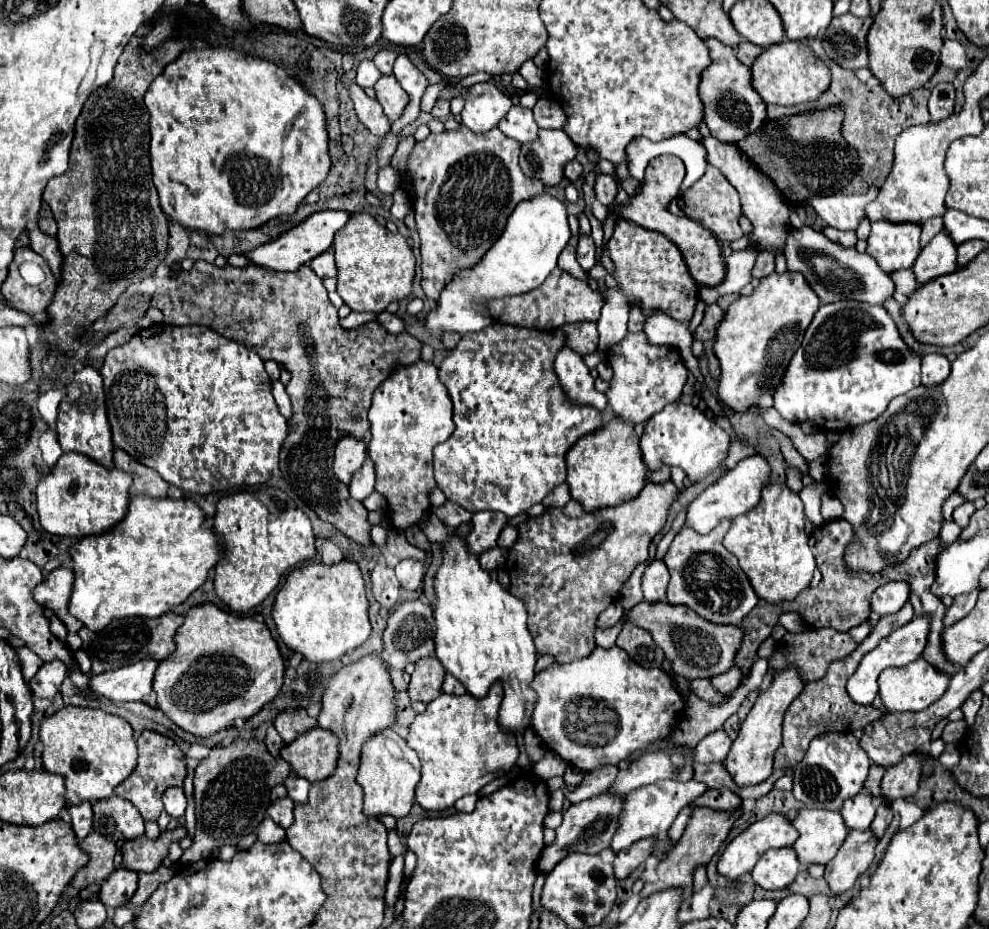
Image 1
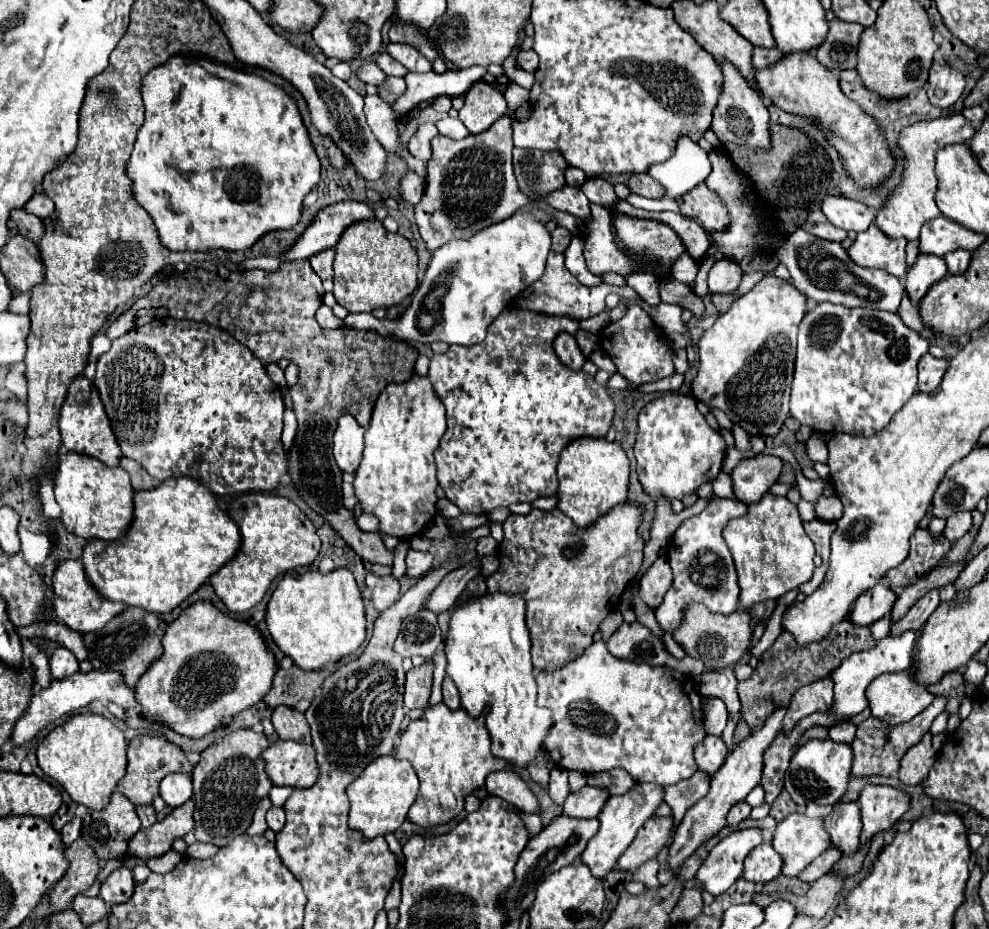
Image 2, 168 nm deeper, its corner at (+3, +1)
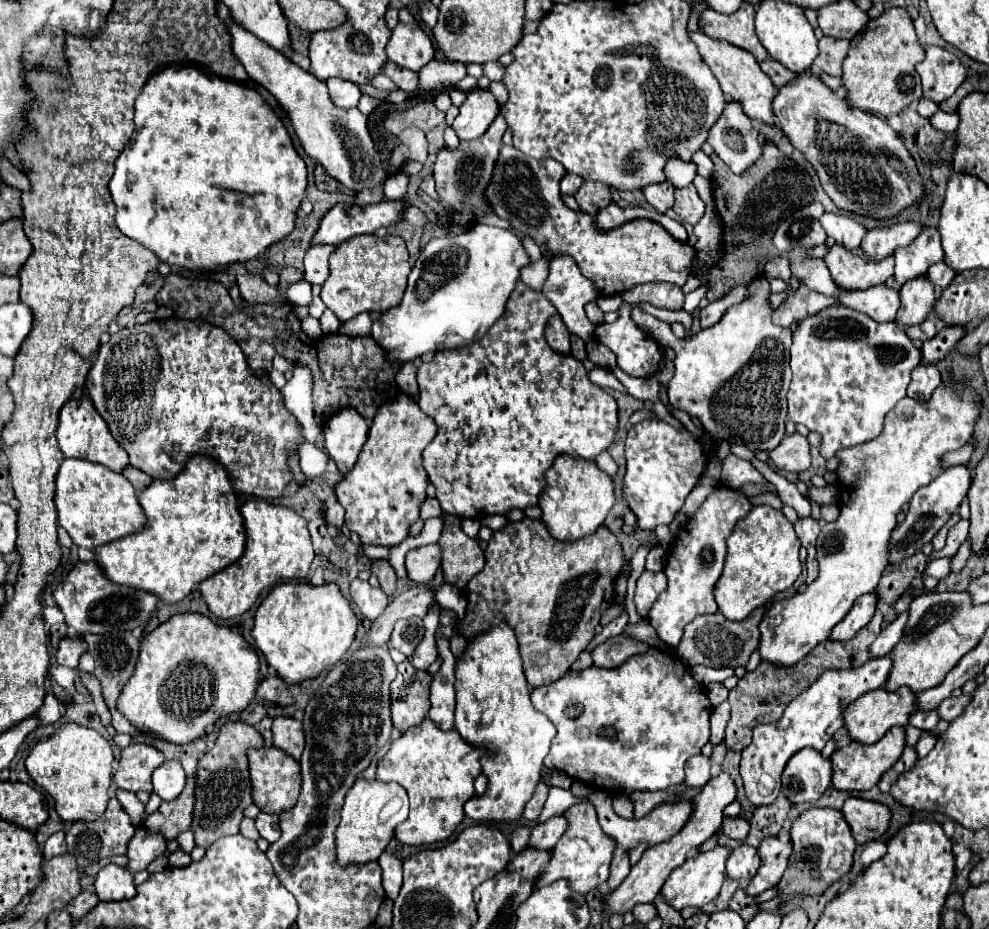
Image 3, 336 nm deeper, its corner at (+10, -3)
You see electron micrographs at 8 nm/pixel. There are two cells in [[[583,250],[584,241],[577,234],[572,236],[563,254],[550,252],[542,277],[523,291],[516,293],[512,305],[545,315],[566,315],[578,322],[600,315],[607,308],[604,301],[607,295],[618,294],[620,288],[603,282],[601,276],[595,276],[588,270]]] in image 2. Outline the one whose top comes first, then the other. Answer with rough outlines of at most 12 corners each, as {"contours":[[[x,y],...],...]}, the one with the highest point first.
{"contours":[[[573,235],[563,252],[566,269],[579,283],[596,287],[603,282],[588,270],[584,241]],[[563,254],[512,305],[579,321],[600,315],[619,287],[579,283]]]}

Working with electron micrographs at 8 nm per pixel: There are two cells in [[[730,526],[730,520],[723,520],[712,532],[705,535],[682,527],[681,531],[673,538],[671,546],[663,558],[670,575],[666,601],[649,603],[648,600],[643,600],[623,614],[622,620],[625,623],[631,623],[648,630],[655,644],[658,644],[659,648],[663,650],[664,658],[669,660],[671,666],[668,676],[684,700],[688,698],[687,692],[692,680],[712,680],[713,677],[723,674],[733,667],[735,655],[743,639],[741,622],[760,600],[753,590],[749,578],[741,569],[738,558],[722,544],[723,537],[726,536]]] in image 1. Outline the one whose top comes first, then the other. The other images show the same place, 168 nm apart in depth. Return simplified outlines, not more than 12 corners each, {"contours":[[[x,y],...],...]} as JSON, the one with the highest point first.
{"contours":[[[681,528],[663,558],[666,601],[740,627],[760,598],[722,544]],[[643,600],[622,620],[650,632],[684,700],[733,667],[740,627]]]}

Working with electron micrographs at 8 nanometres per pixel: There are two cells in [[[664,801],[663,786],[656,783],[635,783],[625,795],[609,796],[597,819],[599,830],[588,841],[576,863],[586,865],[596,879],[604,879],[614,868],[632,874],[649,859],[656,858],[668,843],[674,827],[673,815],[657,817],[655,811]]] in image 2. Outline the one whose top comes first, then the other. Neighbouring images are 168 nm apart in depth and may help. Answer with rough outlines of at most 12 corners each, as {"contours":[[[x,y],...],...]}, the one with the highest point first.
{"contours":[[[635,783],[609,796],[599,830],[576,863],[596,879],[617,868],[644,822],[663,786]],[[670,817],[644,822],[617,868],[632,874],[656,858],[674,827]]]}

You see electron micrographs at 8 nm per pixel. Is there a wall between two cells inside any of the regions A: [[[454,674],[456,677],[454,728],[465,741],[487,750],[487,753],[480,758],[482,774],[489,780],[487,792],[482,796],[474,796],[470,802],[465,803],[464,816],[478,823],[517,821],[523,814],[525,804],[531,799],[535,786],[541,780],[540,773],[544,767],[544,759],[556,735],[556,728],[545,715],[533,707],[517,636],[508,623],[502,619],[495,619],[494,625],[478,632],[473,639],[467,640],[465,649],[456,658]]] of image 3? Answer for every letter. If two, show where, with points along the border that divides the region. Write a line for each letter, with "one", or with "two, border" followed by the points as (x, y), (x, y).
A: one

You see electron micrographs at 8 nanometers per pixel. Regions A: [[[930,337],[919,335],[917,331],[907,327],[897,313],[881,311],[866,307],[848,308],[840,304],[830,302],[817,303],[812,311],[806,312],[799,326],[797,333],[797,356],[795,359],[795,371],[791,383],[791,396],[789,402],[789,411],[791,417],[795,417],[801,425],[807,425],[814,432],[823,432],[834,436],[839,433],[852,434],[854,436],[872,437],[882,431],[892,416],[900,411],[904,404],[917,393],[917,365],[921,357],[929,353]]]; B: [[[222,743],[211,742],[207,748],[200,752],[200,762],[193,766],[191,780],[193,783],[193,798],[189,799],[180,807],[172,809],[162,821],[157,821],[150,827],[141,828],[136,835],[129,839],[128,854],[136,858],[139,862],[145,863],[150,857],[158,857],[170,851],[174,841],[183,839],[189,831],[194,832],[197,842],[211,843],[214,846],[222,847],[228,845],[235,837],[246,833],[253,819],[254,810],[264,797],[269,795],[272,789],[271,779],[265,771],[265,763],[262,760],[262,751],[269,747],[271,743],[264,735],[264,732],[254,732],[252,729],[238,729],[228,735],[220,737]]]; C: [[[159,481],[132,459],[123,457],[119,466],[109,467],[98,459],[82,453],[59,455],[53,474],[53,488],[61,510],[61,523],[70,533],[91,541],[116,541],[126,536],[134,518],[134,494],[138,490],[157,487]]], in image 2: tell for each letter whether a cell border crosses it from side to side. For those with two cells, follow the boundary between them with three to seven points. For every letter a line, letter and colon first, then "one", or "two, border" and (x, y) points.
A: one
B: two, border (193, 798), (192, 814), (193, 830)
C: two, border (119, 466), (127, 472), (130, 484), (135, 490)

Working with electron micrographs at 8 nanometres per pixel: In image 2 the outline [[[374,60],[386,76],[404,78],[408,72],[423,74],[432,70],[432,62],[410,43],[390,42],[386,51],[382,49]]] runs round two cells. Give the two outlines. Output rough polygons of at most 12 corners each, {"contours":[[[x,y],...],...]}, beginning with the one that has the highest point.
{"contours":[[[388,43],[386,52],[417,74],[432,70],[432,62],[410,43]],[[383,49],[374,57],[386,76],[406,77],[404,65]]]}

